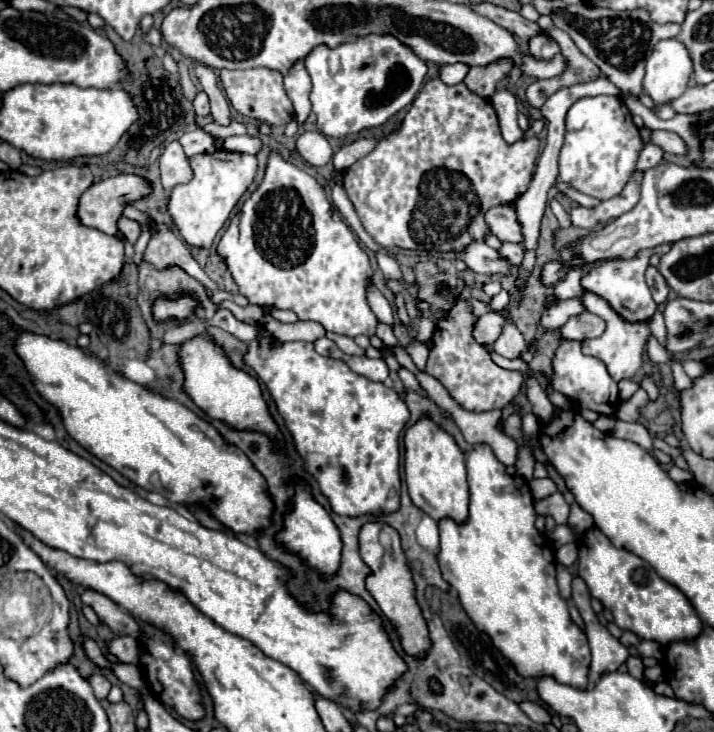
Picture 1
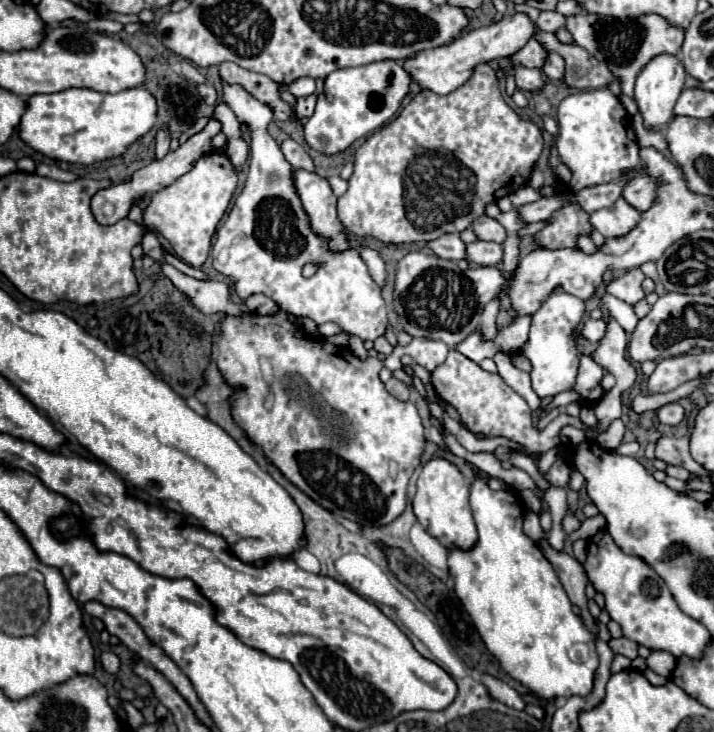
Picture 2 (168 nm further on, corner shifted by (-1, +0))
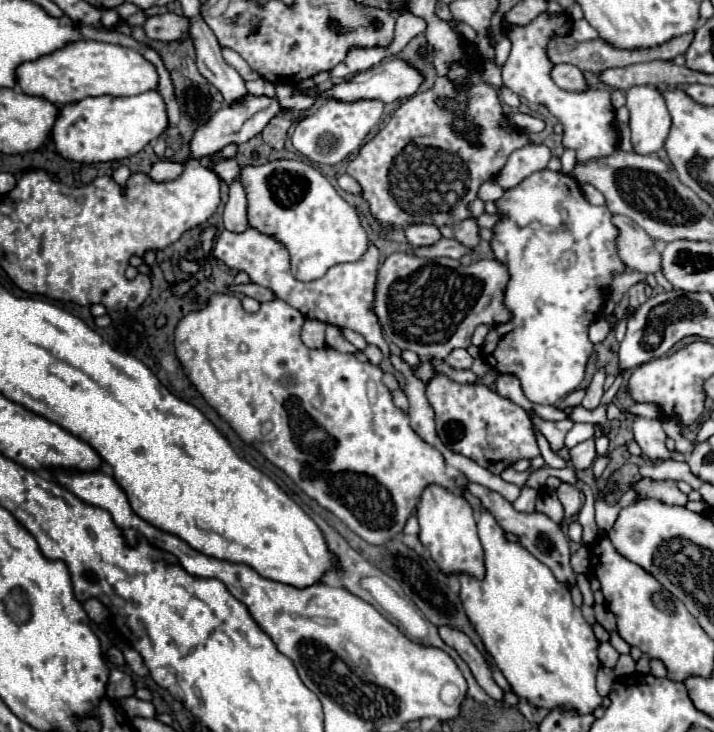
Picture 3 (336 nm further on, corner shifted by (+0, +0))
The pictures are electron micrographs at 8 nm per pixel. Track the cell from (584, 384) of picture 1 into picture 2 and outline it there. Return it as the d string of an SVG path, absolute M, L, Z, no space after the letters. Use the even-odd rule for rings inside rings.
M581 354L581 366L573 390L583 398L583 404L597 406L601 402L601 398L605 396L601 380L603 380L603 368L591 356Z

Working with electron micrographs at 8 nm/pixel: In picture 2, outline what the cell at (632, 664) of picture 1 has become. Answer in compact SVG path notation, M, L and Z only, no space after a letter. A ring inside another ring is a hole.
M619 638L619 640L609 640L609 646L613 648L615 654L623 654L629 660L637 658L637 644L629 638Z

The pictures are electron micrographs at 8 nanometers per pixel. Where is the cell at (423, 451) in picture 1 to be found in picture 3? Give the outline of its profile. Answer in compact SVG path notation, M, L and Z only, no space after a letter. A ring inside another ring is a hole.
M436 484L428 486L418 504L420 522L420 542L428 548L432 560L438 564L442 574L470 574L474 578L484 578L484 552L476 532L476 520L470 504L464 496L448 492Z

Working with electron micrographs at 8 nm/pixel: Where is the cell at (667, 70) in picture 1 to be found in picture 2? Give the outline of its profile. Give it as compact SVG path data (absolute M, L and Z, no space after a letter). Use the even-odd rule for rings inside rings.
M657 54L643 68L643 72L637 76L637 82L635 82L635 102L639 106L639 112L643 114L643 120L645 120L647 128L663 130L673 120L673 106L675 106L677 98L683 92L685 76L687 76L687 72L685 72L683 64L673 54Z

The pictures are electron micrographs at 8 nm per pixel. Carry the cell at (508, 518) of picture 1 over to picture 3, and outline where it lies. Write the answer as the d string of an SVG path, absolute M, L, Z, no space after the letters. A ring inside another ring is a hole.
M482 510L478 534L486 554L486 578L476 580L468 574L460 574L460 600L470 622L476 626L486 652L494 658L494 664L508 680L512 692L518 698L526 698L536 708L574 710L578 714L594 712L598 706L602 706L602 696L596 692L596 672L600 668L598 640L592 632L592 626L584 620L580 608L572 604L570 590L554 578L548 566L538 562L520 544L508 542L504 538L504 530L488 510Z

